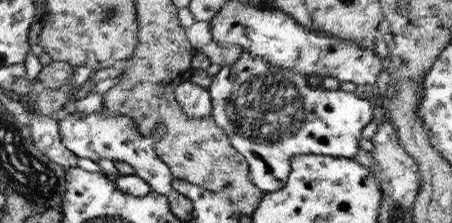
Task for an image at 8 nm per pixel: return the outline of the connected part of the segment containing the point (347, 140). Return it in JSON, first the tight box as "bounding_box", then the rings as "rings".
{"bounding_box":[207,51,375,194],"rings":[[[242,51],[234,64],[222,66],[207,88],[212,95],[215,122],[223,127],[235,150],[241,152],[248,164],[251,164],[251,178],[254,179],[256,187],[266,194],[278,192],[287,185],[293,171],[292,159],[298,154],[353,159],[361,149],[359,141],[363,137],[363,131],[373,123],[372,110],[375,100],[362,99],[355,92],[341,89],[328,91],[322,85],[312,87],[307,79],[306,74],[272,66],[260,55]]]}

